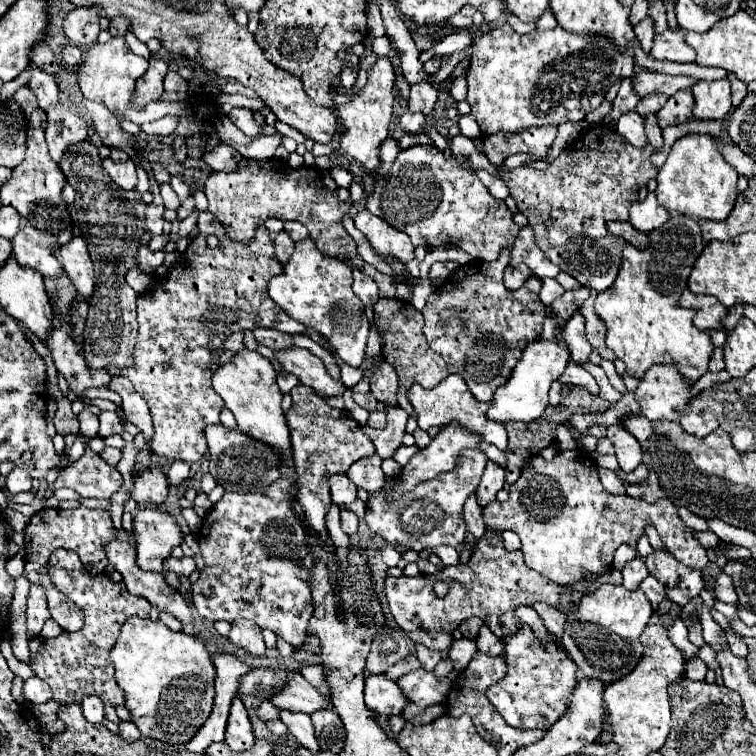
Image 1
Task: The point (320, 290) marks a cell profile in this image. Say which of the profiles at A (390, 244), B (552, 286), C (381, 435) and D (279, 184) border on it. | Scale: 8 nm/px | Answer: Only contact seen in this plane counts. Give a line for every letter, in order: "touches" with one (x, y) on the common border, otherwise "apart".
A: apart
B: apart
C: apart
D: touches (327, 254)

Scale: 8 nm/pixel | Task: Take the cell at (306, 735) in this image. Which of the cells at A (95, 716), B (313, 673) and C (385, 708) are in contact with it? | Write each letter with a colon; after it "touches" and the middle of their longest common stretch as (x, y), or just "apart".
A: apart
B: apart
C: apart

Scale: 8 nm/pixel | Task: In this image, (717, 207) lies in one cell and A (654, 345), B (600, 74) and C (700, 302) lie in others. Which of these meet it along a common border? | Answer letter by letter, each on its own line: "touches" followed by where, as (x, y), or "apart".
A: touches (685, 215)
B: apart
C: apart

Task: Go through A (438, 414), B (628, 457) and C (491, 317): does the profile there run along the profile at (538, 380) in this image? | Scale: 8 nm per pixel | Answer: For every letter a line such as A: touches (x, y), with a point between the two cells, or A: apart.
A: touches (490, 420)
B: apart
C: touches (513, 369)

